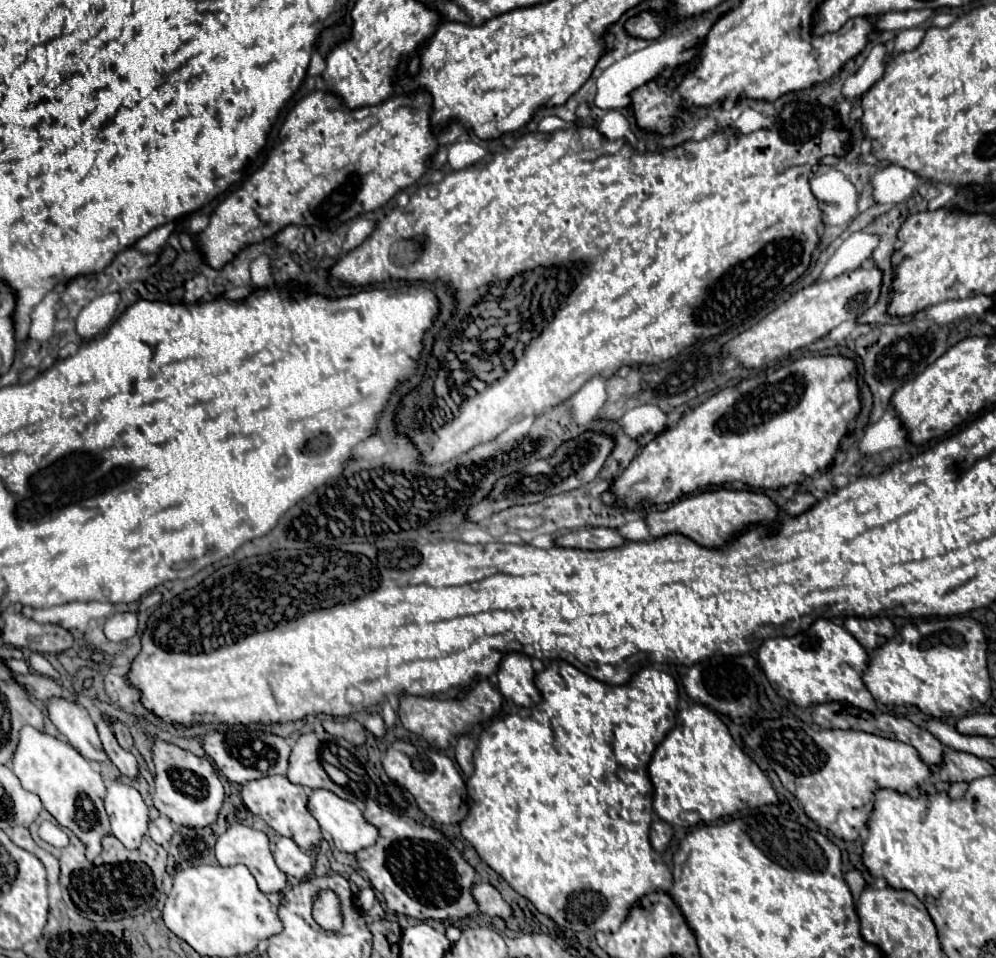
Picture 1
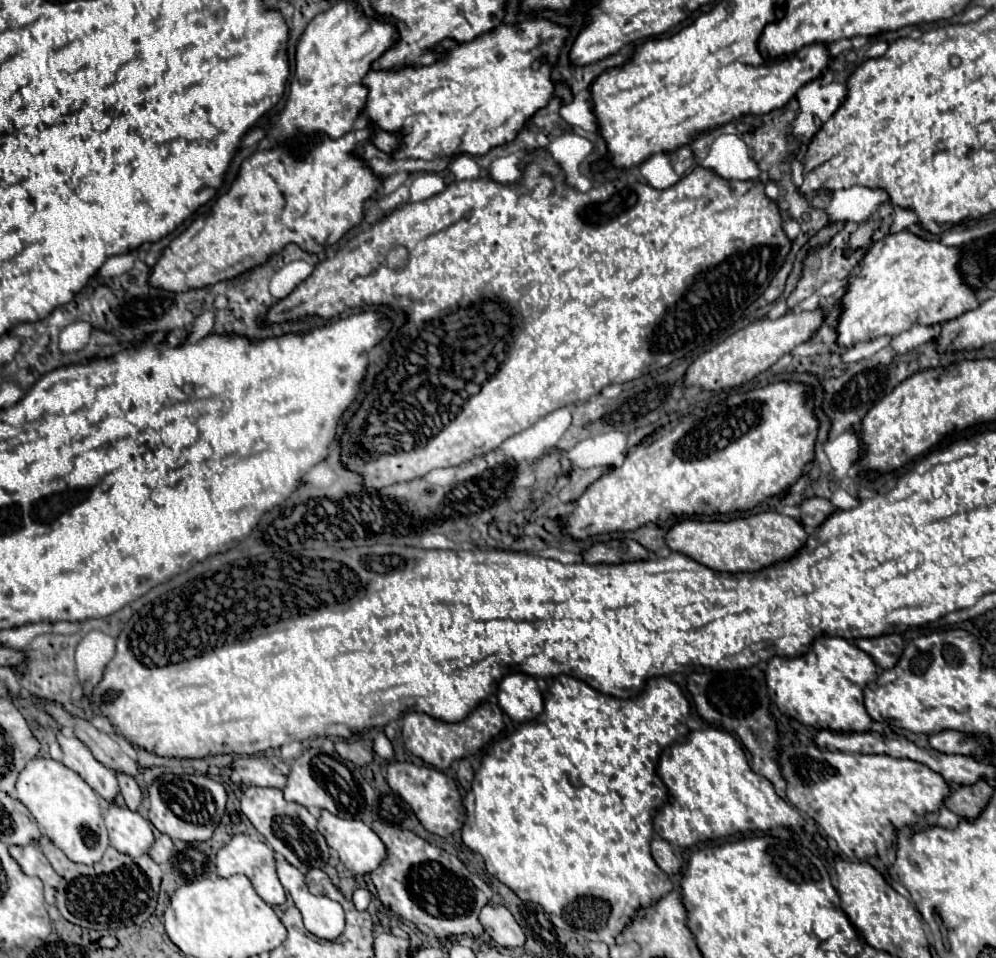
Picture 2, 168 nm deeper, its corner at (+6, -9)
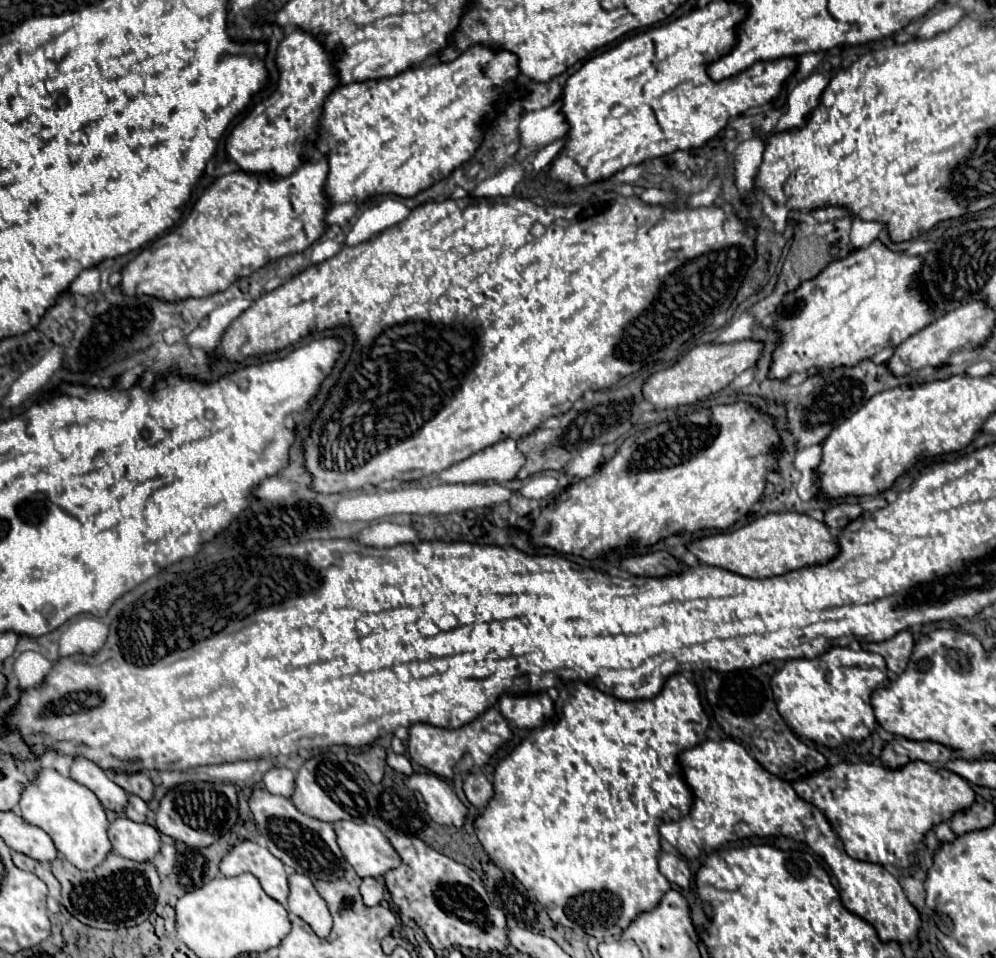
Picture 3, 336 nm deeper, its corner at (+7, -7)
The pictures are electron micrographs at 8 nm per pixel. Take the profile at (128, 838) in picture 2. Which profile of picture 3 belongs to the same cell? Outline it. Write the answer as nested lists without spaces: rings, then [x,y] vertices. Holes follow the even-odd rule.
[[[120,816],[110,822],[108,838],[112,842],[112,848],[120,856],[136,862],[152,860],[154,854],[160,850],[158,830],[146,822],[128,820],[126,816]]]

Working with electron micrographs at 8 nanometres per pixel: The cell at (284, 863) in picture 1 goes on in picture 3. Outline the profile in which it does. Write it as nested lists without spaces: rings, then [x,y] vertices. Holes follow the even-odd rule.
[[[292,872],[288,876],[290,896],[288,910],[300,916],[320,938],[330,936],[332,932],[332,914],[324,902],[324,898],[314,890],[314,884],[308,876]]]

